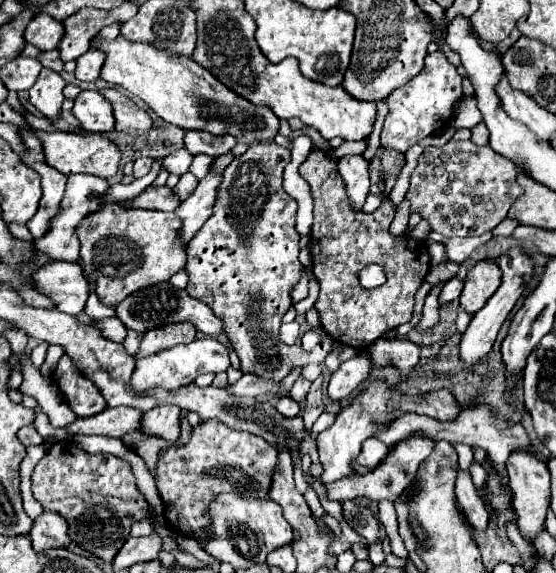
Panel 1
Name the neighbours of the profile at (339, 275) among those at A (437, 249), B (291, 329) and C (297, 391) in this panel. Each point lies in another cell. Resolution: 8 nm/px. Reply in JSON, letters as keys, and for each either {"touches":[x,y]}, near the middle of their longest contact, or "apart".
{"A":{"touches":[428,253]},"B":"apart","C":"apart"}

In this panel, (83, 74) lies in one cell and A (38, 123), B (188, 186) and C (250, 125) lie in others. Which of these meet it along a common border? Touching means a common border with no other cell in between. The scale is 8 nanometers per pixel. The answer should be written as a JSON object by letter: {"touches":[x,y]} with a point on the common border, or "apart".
{"A":"apart","B":"apart","C":{"touches":[103,59]}}

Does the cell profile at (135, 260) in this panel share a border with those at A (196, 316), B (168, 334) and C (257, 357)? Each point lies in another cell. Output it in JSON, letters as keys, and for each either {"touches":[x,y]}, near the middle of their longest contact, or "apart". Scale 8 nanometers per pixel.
{"A":{"touches":[140,289]},"B":"apart","C":{"touches":[185,256]}}

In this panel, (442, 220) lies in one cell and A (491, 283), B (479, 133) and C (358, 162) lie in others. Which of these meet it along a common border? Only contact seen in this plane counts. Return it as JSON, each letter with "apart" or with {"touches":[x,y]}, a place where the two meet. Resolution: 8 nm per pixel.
{"A":"apart","B":{"touches":[476,144]},"C":"apart"}

